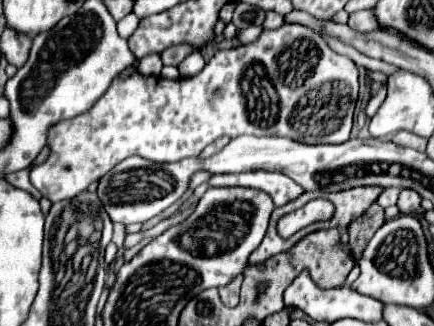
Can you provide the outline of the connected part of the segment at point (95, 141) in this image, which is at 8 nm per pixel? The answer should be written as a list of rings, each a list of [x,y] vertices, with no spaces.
[[[286,24],[286,26],[280,26],[276,30],[262,30],[260,38],[250,42],[250,44],[242,44],[242,46],[228,48],[228,50],[218,50],[208,60],[204,70],[198,72],[192,78],[168,80],[168,78],[160,78],[160,76],[142,76],[140,72],[134,72],[130,78],[124,78],[124,80],[114,78],[114,82],[110,84],[106,94],[86,114],[80,114],[78,118],[72,118],[72,120],[58,122],[56,126],[50,128],[50,150],[52,150],[50,158],[46,162],[42,162],[40,166],[34,166],[34,170],[30,172],[30,182],[40,190],[42,196],[50,198],[52,202],[60,202],[60,200],[78,196],[94,180],[100,180],[106,172],[110,172],[118,162],[126,160],[128,156],[142,156],[142,158],[154,160],[154,162],[174,162],[174,160],[182,160],[184,156],[192,156],[192,154],[202,152],[206,148],[206,144],[214,142],[220,136],[230,136],[230,138],[236,138],[236,136],[242,136],[242,134],[284,136],[284,138],[292,138],[292,140],[298,140],[298,142],[304,142],[304,144],[340,144],[340,142],[346,142],[350,138],[356,98],[358,98],[358,66],[350,58],[346,58],[342,54],[336,54],[332,48],[328,48],[324,38],[318,36],[314,30],[310,30],[306,26],[300,26],[300,24]]]

